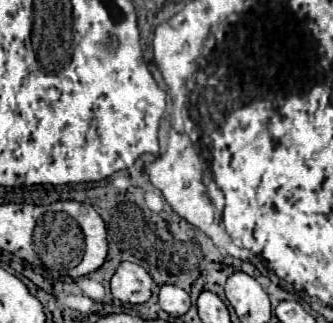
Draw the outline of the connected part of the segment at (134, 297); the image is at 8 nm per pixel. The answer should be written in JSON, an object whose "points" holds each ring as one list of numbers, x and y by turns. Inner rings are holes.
{"points":[[121,262,111,278,113,298,129,304,141,304,151,296,153,280,147,270,133,262]]}

